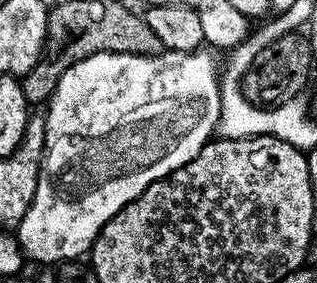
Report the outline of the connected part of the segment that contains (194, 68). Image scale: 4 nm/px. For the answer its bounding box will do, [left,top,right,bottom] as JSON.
[17,50,221,264]

